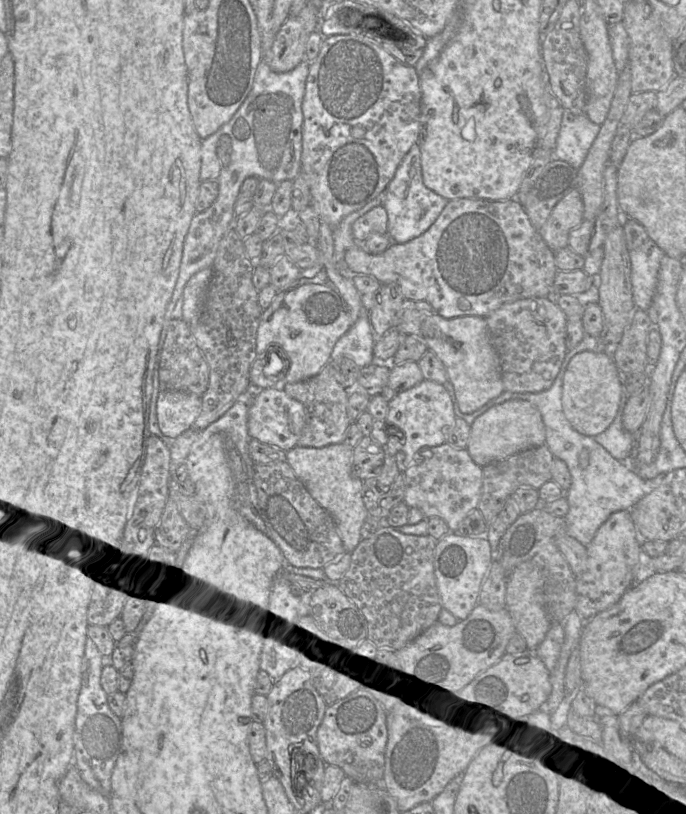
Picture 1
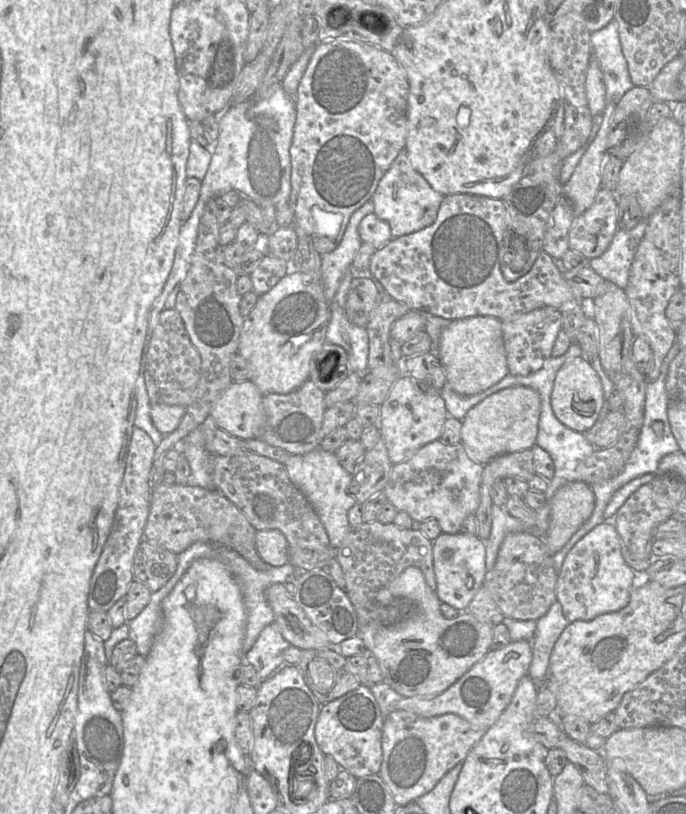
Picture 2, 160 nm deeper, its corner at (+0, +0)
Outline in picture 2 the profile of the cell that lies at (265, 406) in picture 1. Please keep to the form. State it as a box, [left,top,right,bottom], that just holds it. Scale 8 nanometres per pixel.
[209,380,266,439]

